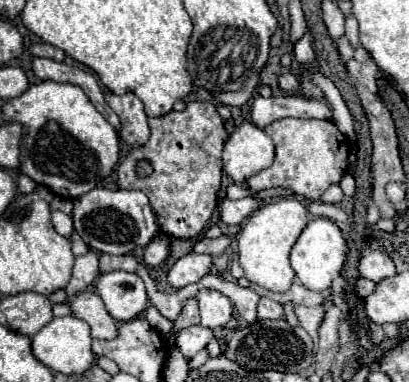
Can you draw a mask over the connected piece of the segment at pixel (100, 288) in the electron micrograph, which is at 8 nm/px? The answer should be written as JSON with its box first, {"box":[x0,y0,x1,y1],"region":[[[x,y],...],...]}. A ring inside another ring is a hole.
{"box":[95,271,147,321],"region":[[[127,271],[103,273],[95,283],[95,293],[103,299],[115,321],[139,317],[147,307],[147,291],[139,275]]]}

